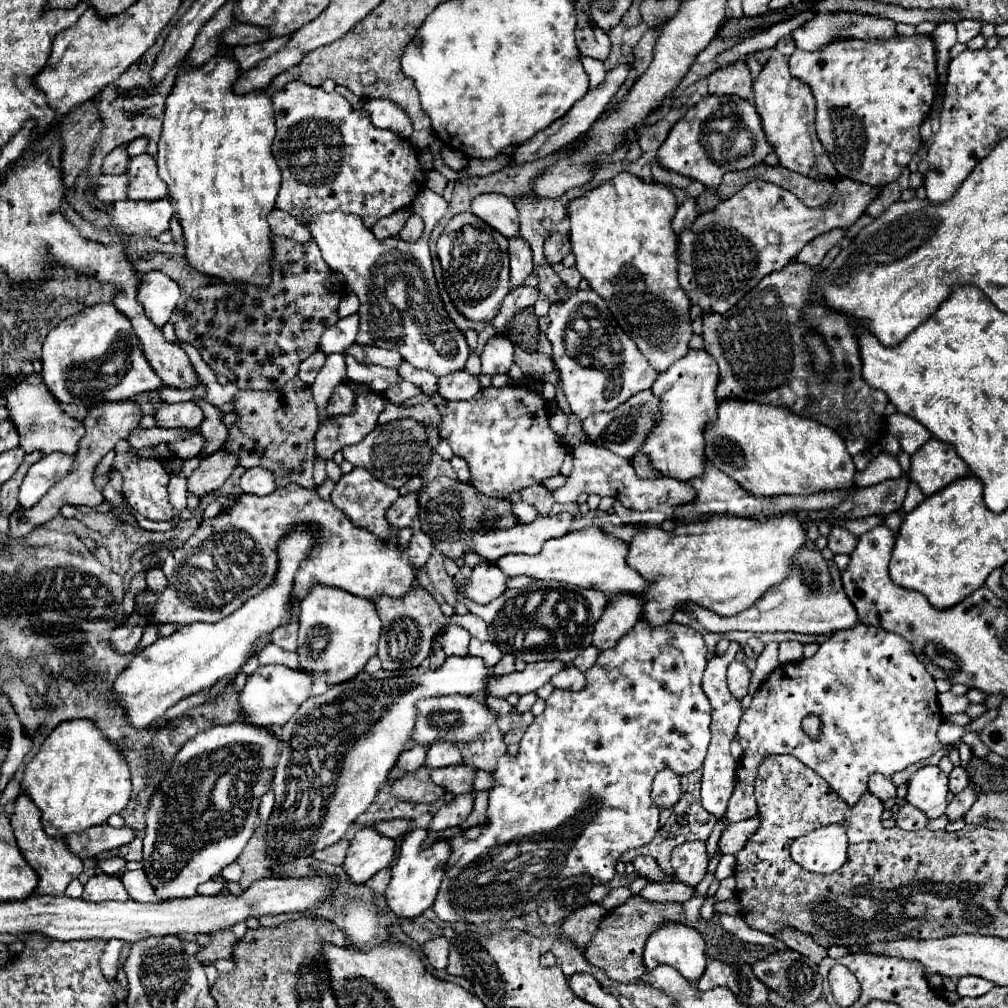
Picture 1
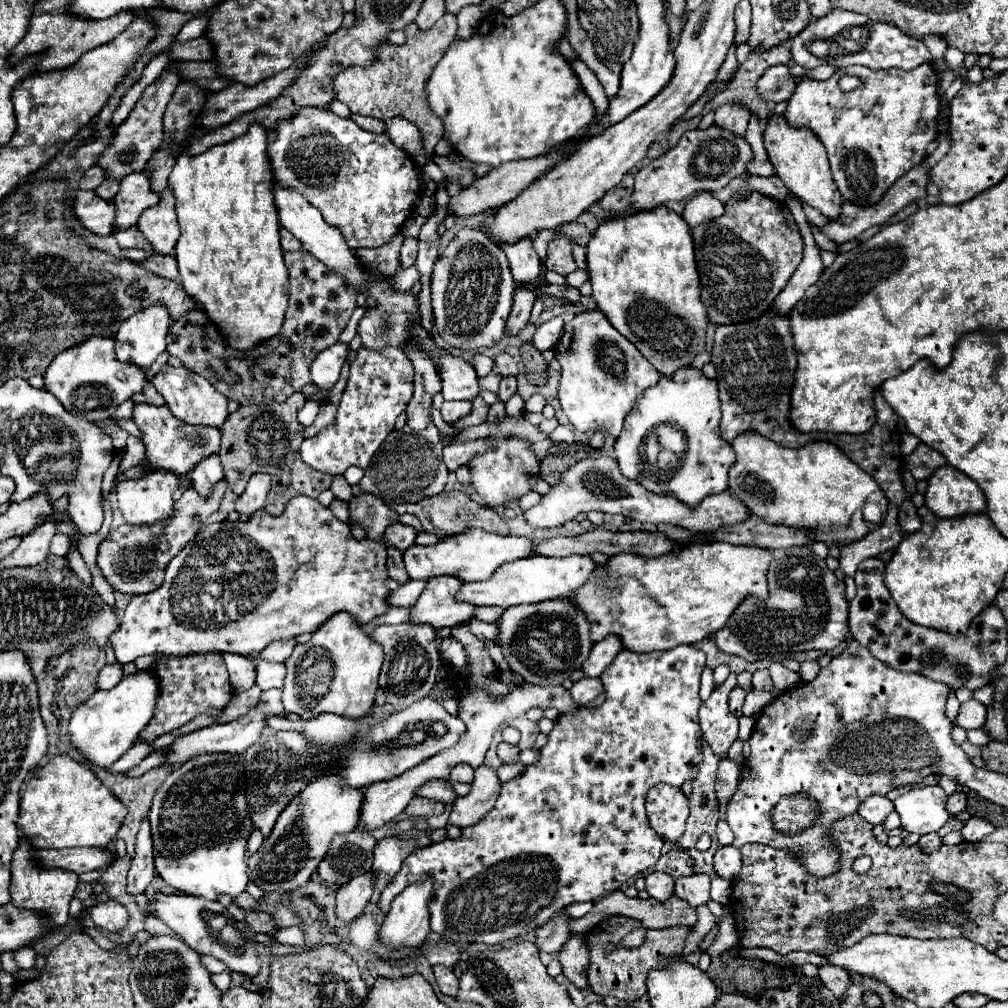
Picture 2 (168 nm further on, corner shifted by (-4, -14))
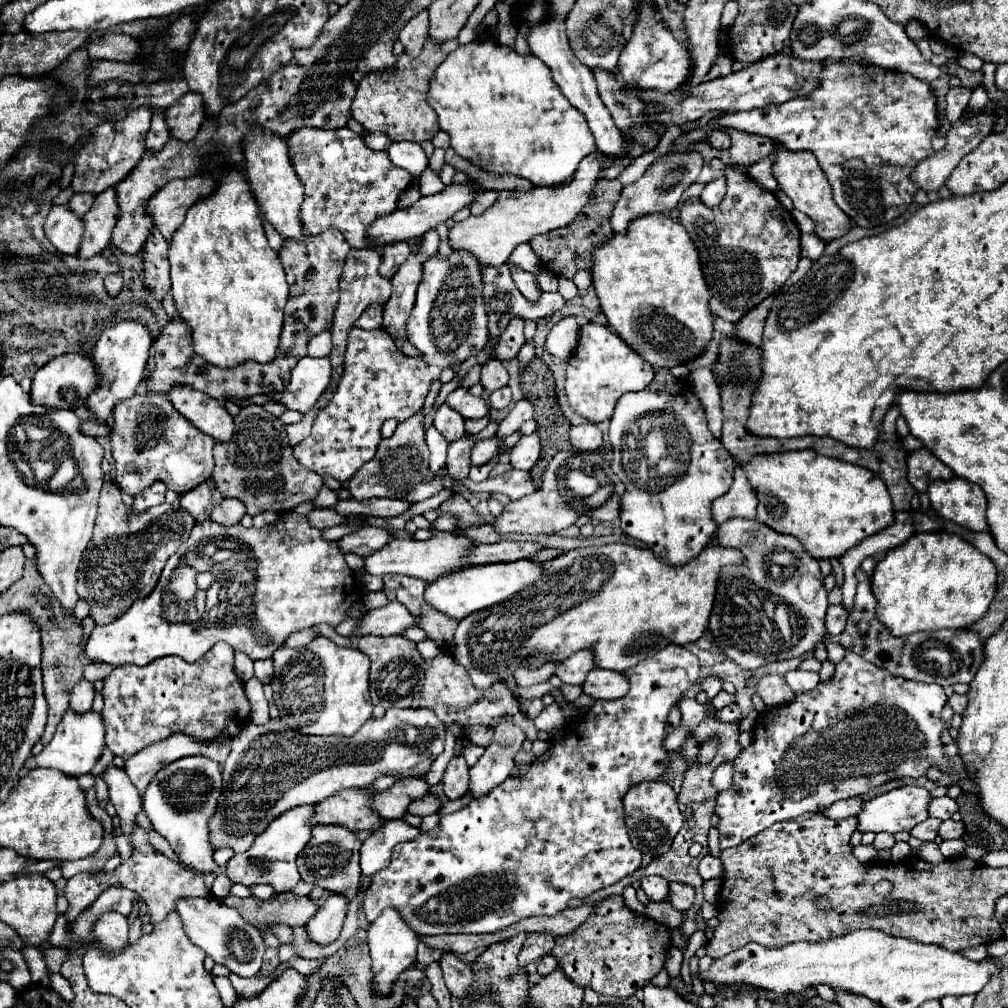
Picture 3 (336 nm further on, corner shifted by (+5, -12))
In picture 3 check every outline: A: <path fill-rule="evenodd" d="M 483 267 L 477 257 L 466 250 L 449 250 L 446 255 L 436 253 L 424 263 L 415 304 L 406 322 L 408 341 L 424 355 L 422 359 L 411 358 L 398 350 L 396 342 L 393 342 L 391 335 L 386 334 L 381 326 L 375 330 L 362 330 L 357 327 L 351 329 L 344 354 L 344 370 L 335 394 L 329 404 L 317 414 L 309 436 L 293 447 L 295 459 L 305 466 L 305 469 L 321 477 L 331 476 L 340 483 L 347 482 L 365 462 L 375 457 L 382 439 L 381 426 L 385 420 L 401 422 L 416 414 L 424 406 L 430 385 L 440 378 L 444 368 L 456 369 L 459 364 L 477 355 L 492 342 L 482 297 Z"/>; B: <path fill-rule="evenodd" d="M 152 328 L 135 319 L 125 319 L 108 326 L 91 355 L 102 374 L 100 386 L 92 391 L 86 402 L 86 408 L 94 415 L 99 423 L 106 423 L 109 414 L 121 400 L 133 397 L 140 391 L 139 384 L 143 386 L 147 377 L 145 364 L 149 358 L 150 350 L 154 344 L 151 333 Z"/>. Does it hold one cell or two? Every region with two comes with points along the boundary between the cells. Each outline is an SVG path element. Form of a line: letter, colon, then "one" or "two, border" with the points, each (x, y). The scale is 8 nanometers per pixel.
A: one
B: one

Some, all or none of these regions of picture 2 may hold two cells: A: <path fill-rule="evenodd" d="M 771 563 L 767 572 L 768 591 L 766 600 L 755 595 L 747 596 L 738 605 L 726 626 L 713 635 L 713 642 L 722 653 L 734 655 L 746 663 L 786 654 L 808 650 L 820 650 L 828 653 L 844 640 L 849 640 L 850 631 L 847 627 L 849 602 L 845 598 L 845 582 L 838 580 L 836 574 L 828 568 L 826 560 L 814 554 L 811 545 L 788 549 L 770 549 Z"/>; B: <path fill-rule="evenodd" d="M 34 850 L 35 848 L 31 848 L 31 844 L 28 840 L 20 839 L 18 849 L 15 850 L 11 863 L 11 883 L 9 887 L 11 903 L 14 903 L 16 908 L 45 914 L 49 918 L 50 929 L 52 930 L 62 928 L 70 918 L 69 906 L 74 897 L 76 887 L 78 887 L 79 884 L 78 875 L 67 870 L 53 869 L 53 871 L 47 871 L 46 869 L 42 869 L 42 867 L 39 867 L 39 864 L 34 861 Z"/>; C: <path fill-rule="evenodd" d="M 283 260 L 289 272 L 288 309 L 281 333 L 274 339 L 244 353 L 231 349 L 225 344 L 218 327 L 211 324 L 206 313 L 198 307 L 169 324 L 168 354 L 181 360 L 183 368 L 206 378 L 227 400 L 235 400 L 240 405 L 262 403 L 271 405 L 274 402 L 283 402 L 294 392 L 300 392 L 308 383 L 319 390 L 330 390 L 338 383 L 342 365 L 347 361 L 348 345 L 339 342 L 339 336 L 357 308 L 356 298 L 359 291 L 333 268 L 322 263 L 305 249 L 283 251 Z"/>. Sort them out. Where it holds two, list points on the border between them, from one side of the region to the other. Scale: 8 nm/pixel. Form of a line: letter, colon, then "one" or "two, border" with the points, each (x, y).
A: one
B: one
C: two, border (338, 341), (330, 344), (310, 362), (308, 370), (310, 382)

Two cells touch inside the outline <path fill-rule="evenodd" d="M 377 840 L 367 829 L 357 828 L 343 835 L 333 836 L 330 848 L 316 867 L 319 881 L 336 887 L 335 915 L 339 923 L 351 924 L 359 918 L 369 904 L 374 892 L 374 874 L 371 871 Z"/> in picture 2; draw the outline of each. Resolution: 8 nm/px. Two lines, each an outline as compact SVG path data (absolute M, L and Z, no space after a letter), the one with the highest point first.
M361 827L333 836L328 852L316 867L319 881L340 887L354 876L371 872L376 845L374 836Z
M373 871L354 876L340 887L336 887L335 915L339 923L343 923L344 926L351 924L363 914L374 892L373 887Z

